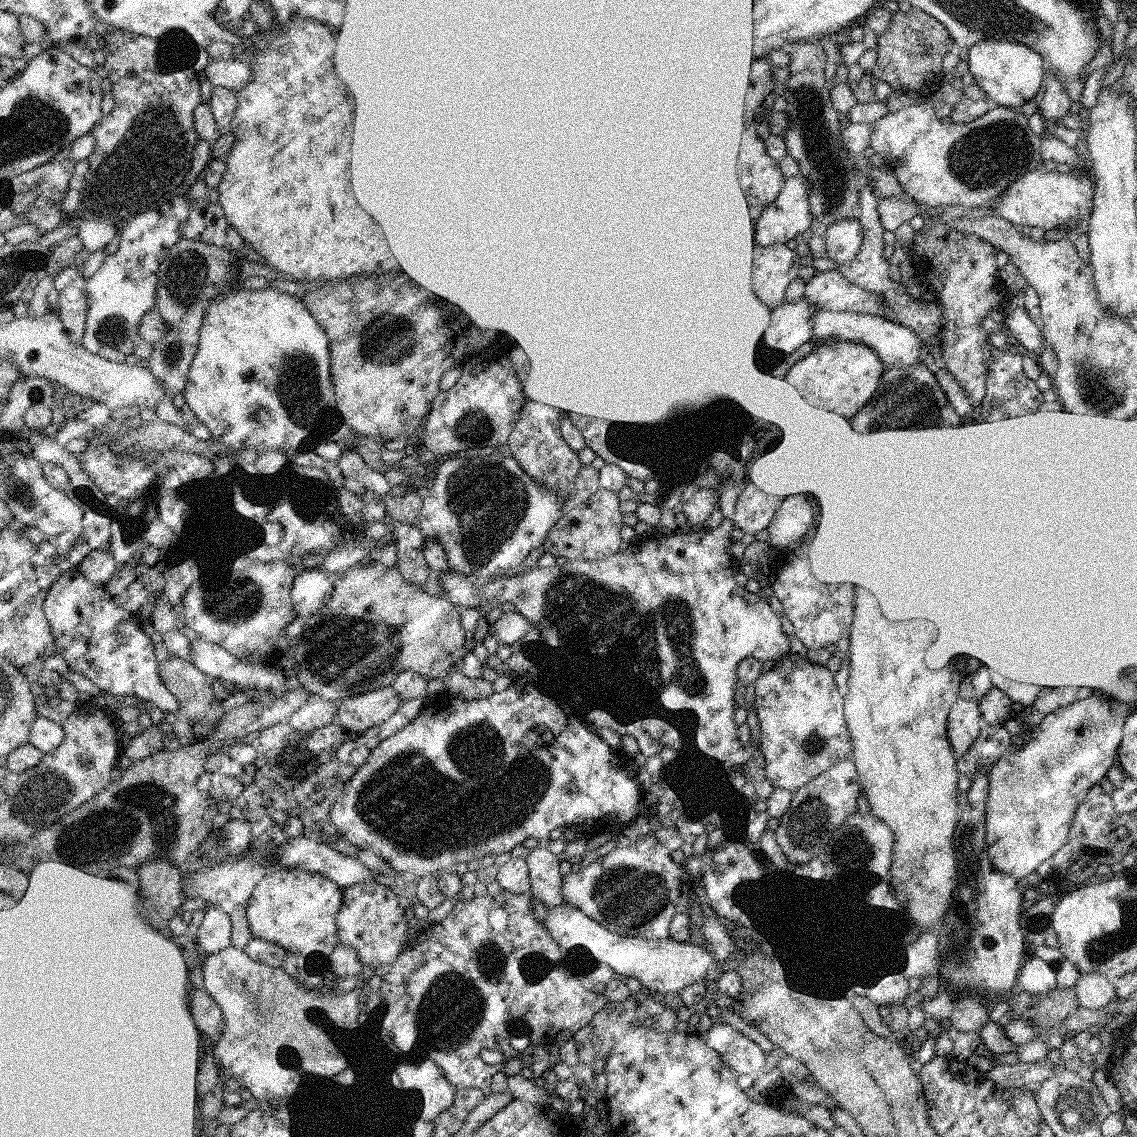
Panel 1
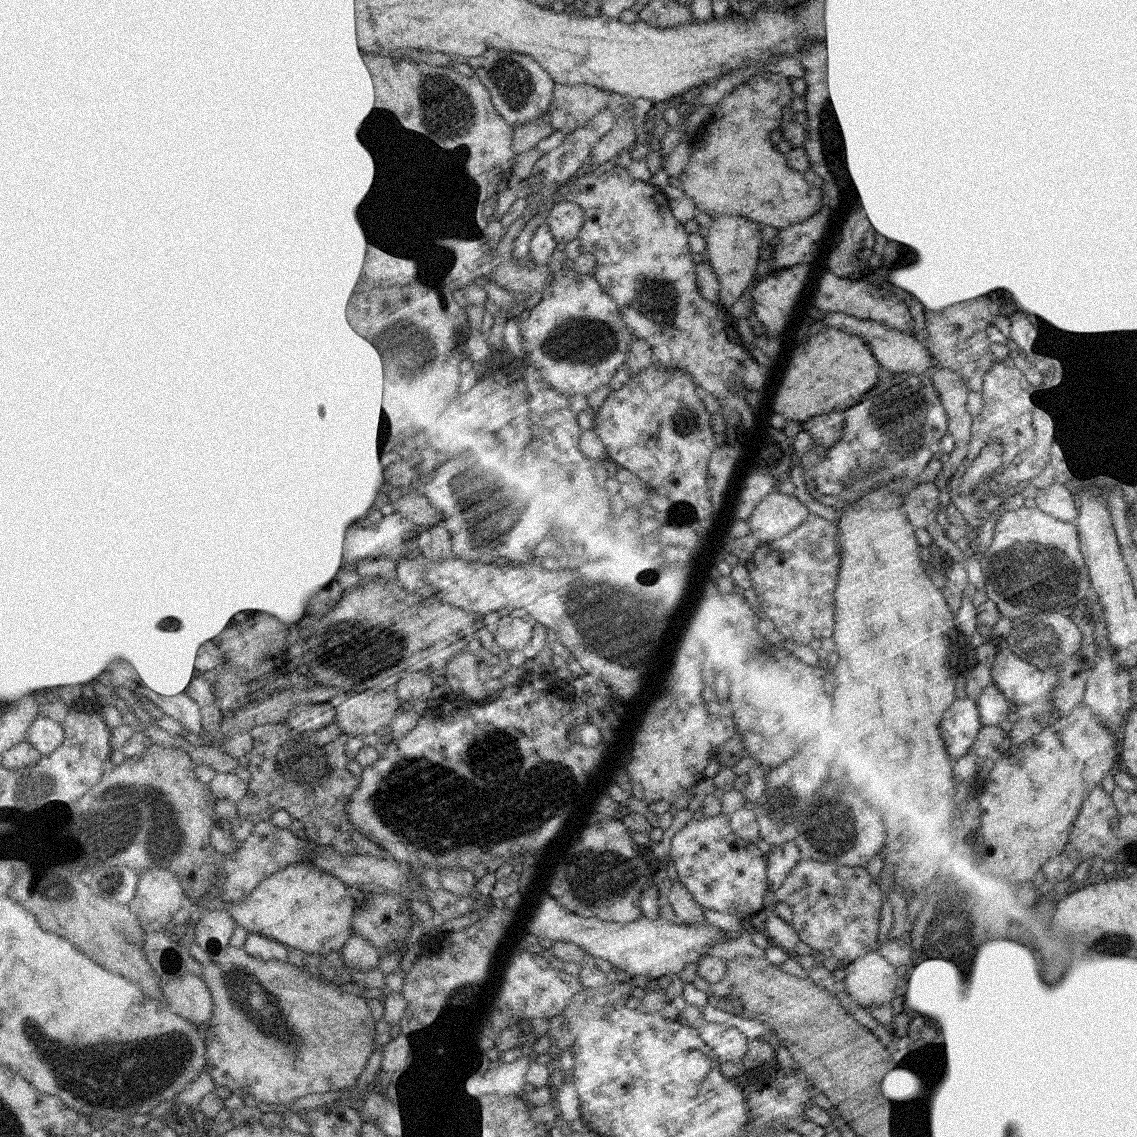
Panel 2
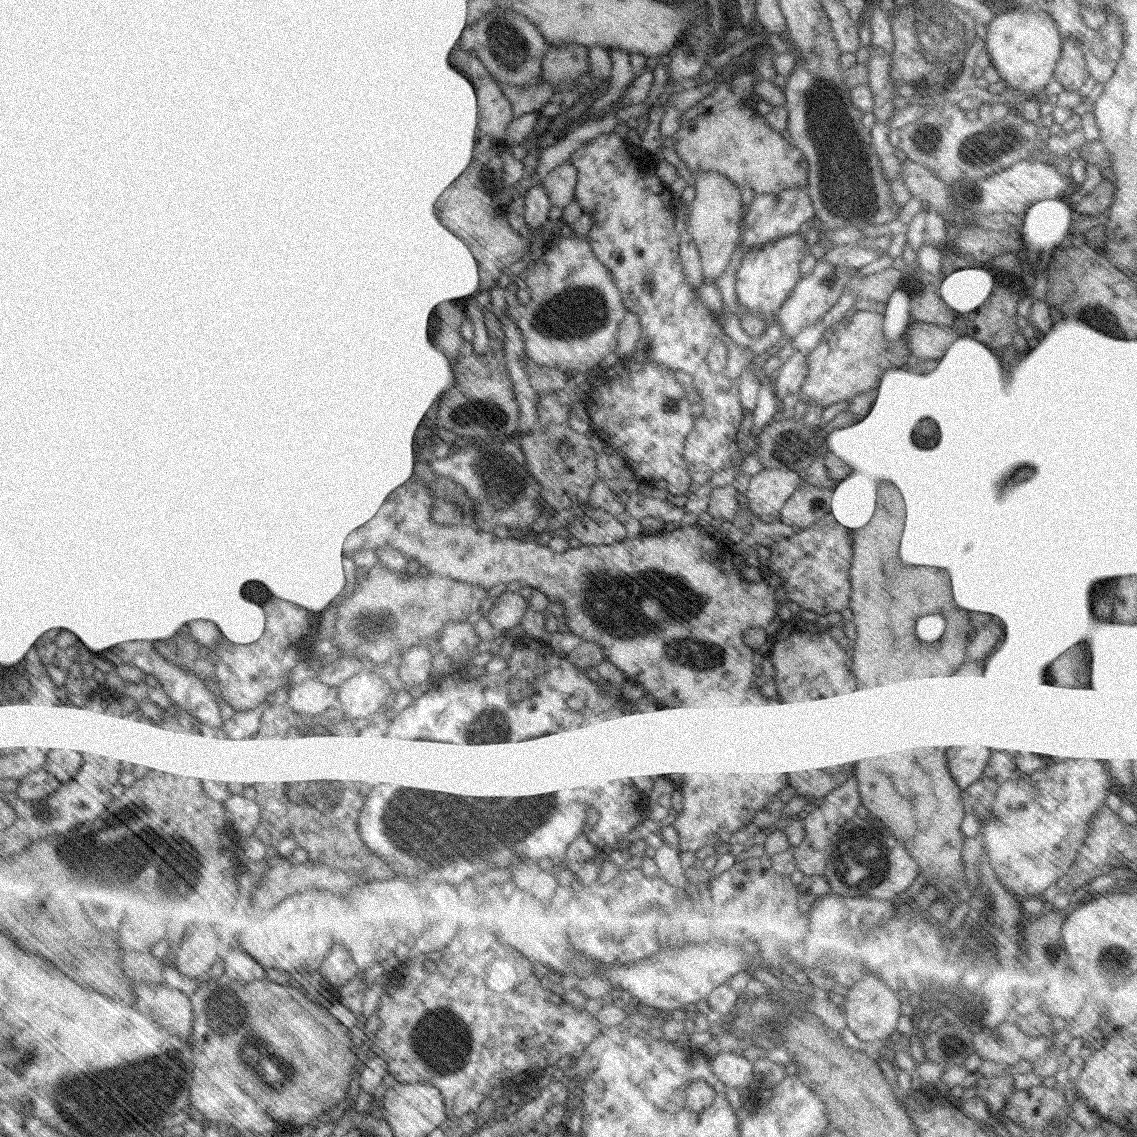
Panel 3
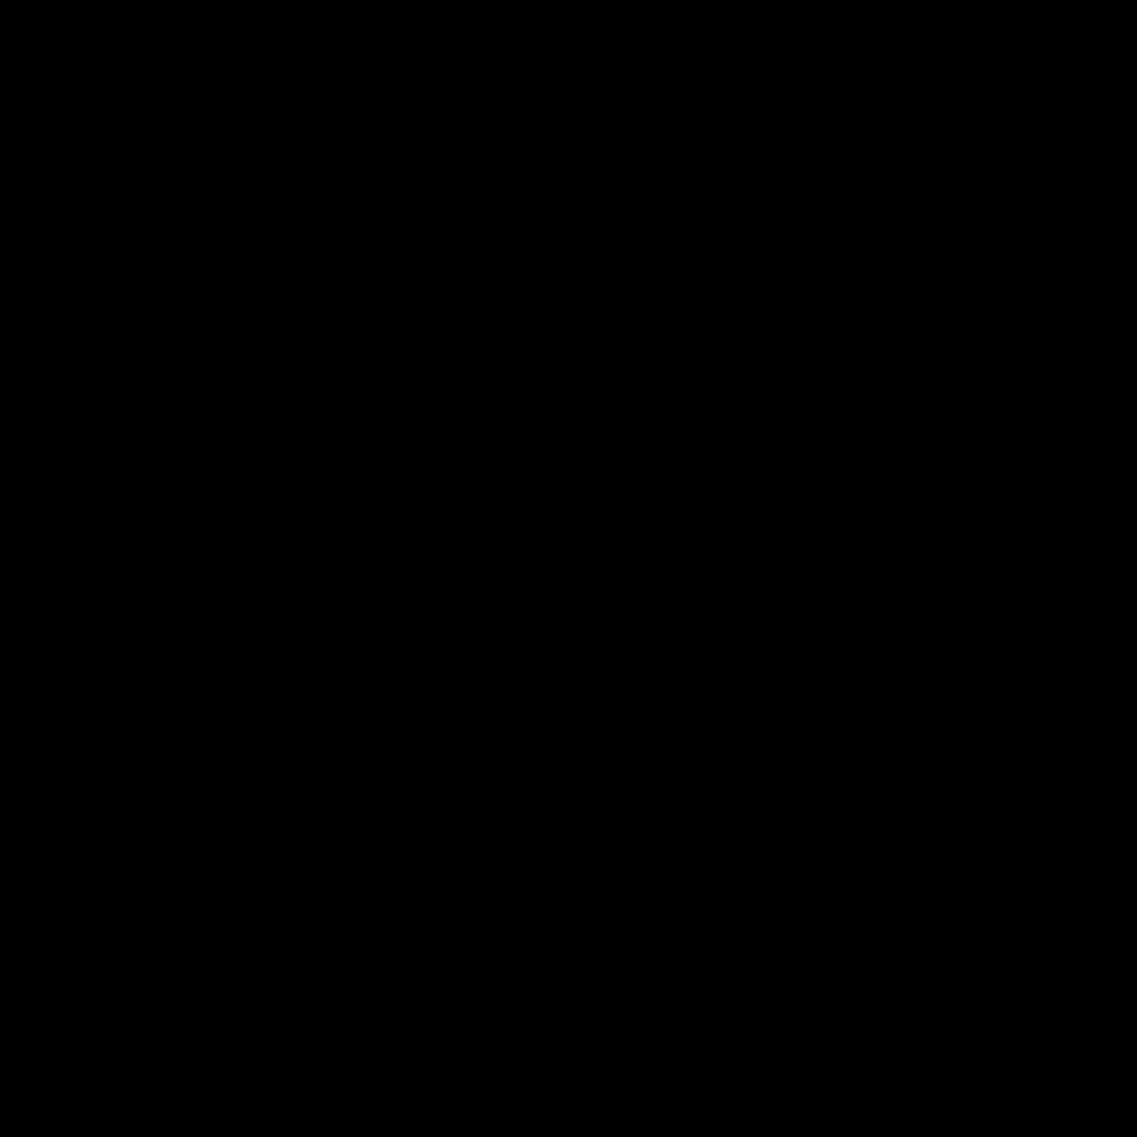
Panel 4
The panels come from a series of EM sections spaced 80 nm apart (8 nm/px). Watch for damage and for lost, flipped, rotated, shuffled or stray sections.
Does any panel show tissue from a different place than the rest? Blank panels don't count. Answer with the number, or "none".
none

